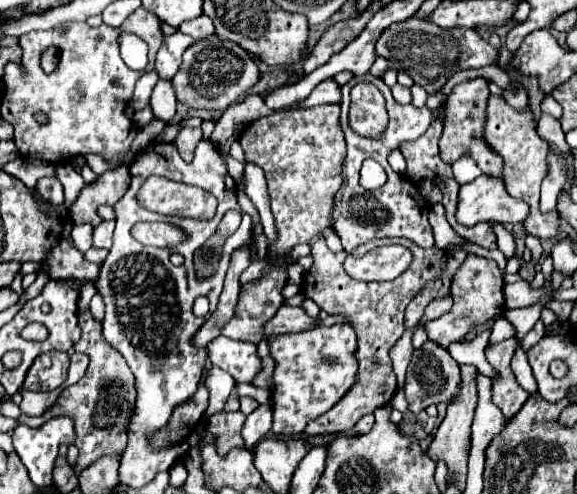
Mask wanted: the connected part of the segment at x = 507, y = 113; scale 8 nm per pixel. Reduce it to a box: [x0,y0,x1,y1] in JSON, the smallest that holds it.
[485,94,559,240]

